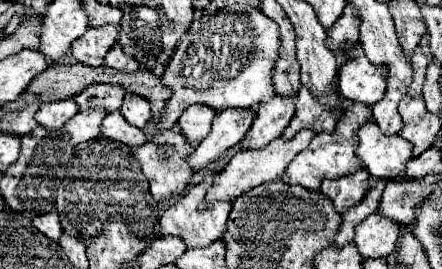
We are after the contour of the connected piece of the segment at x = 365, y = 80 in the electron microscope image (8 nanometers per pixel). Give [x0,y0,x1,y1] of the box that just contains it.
[339,54,387,106]

